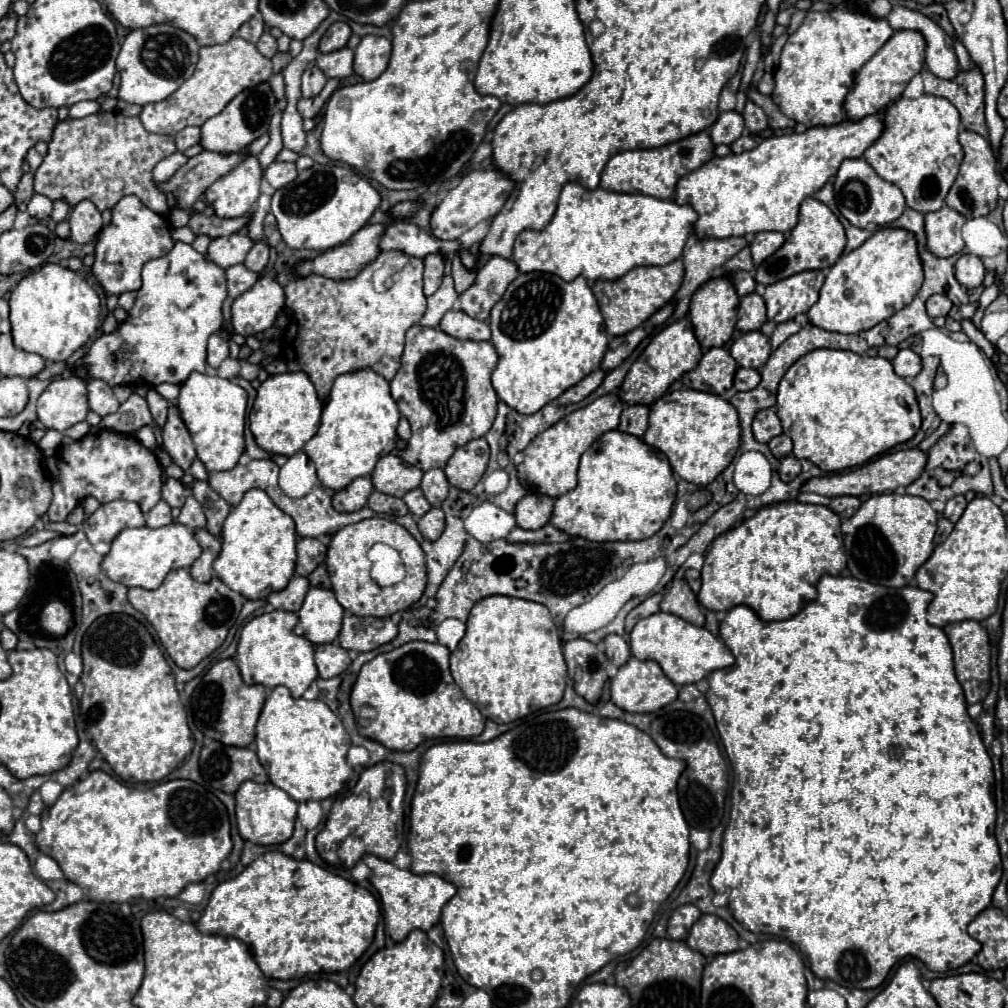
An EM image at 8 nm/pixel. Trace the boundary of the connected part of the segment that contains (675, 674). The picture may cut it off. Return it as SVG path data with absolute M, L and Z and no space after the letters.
M656 612L656 614L636 622L636 626L630 634L630 650L632 650L634 658L658 662L662 666L664 674L668 674L668 678L678 686L696 684L702 678L706 678L710 672L728 668L734 664L732 652L710 630L706 630L704 626L694 626L694 624L682 620L674 614L666 614L666 612Z

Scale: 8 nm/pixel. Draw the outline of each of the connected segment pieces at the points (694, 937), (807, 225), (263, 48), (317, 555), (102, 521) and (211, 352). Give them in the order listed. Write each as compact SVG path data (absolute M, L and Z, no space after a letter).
M704 914L692 926L690 936L688 936L686 942L692 950L702 952L706 958L738 950L736 930L730 924L726 924L722 918L714 916L714 914Z
M810 196L800 204L800 218L796 228L788 234L786 242L756 268L754 278L758 284L768 286L804 270L830 268L840 258L844 246L846 246L846 234L840 220L834 216L834 212L826 204Z
M264 32L262 38L258 40L256 48L260 50L260 54L264 54L266 58L272 58L276 52L278 52L278 46L276 46L276 38L270 34L270 32Z
M300 538L296 550L298 550L298 560L296 560L298 576L308 576L318 564L326 560L326 546L318 538Z
M114 500L108 504L102 504L88 520L84 520L82 530L86 538L96 542L112 542L124 528L128 526L144 526L146 518L144 512L136 502L128 500Z
M212 334L208 340L208 364L218 368L224 358L228 358L228 340L222 334Z

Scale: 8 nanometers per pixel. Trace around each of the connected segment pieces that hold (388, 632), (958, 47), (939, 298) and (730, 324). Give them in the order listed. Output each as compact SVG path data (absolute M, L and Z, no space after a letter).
M354 614L344 616L338 644L346 650L368 652L396 638L398 626L390 618L360 618Z
M956 38L954 40L954 50L956 50L956 56L958 56L958 64L962 70L968 70L968 66L972 66L972 60L970 60L970 54L968 50L964 48L964 44Z
M934 294L934 296L928 298L928 302L926 302L926 310L928 310L928 316L930 316L930 318L948 316L950 308L952 308L952 302L950 302L944 294Z
M720 276L720 278L712 278L708 280L704 286L700 286L690 302L690 322L694 326L694 334L700 342L700 346L704 350L708 348L716 348L716 346L724 346L736 326L736 306L738 306L738 296L736 290L730 282L728 276Z

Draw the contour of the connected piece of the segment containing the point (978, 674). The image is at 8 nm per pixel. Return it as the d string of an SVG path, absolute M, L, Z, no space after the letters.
M964 620L954 622L942 628L952 644L954 652L954 670L958 676L958 682L964 688L964 696L968 704L982 702L990 690L990 640L986 628L976 620Z

